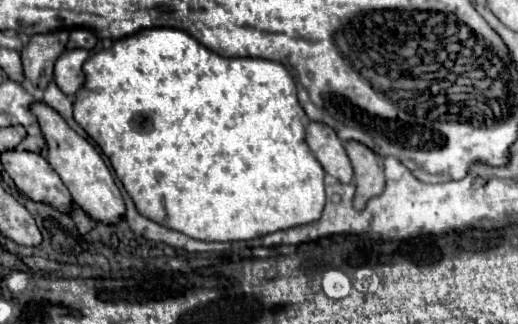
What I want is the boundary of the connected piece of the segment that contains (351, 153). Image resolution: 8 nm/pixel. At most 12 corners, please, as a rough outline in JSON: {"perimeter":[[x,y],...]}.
{"perimeter":[[358,141],[344,147],[356,177],[354,207],[364,209],[386,183],[384,159]]}

